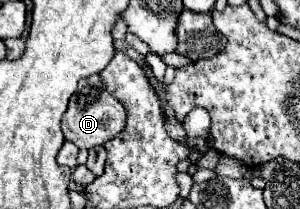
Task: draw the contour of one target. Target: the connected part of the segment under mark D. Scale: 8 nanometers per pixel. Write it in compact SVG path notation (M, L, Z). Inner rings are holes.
M92 74L80 80L76 94L70 98L68 110L62 116L62 132L64 138L74 142L78 148L94 148L94 146L102 146L108 140L116 138L126 126L126 110L124 106L106 90L100 74ZM80 92L92 92L92 104L80 94Z

